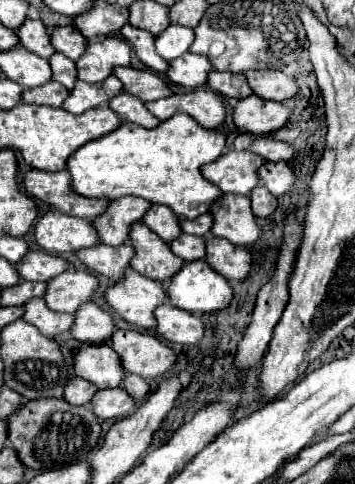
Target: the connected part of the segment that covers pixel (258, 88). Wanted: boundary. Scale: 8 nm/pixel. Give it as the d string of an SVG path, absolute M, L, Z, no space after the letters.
M245 71L253 93L269 101L287 101L297 93L295 79L283 71Z

